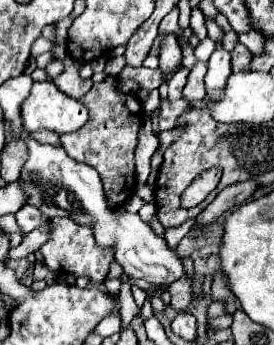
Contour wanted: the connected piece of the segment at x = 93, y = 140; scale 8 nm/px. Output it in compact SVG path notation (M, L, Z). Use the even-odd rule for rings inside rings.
M107 76L103 82L95 84L81 102L89 108L89 124L81 128L81 132L65 134L61 136L61 144L65 146L65 152L77 160L93 166L105 188L105 196L109 196L109 202L117 208L121 206L129 196L135 192L135 158L133 152L137 148L137 136L141 128L141 106L131 100L125 100L125 96L117 88L117 80L113 76Z

